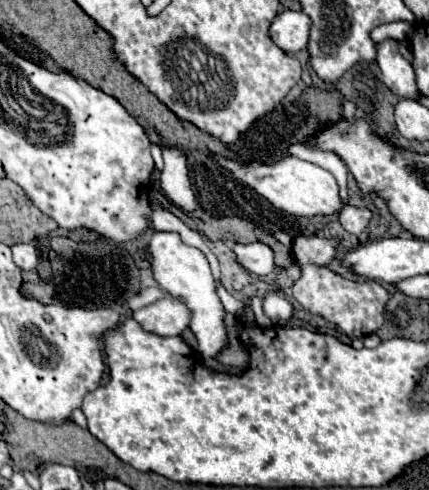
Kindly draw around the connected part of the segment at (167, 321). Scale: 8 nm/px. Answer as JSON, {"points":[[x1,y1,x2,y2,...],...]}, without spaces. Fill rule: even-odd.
{"points":[[165,296,163,300,133,312,133,320,139,322,145,332,157,336,179,336,189,326,189,316,189,310,173,296]]}

